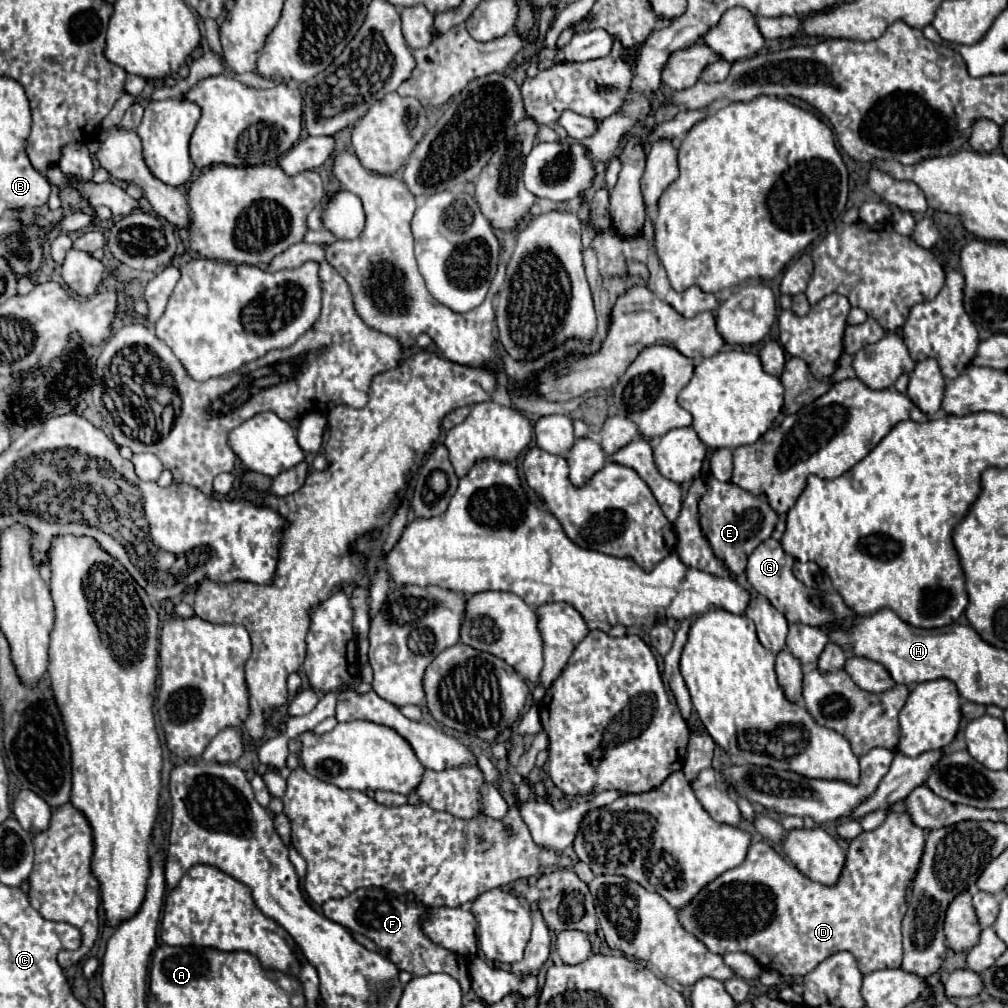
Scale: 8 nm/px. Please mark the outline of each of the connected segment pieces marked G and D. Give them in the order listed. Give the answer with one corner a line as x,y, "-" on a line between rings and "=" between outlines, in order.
769,537
749,555
745,575
747,575
747,581
751,583
753,591
757,595
767,597
769,603
773,607
777,607
787,617
787,621
791,621
791,623
801,621
801,623
807,623
807,625
813,625
813,627
831,627
835,621
843,621
845,625
849,625
849,619
851,619
853,611
843,603
841,595
837,591
831,591
831,595
829,595
825,591
805,587
795,577
793,563
795,563
795,559
789,553
783,551
781,543
773,537
=
889,811
883,825
873,831
863,831
851,841
839,883
825,887
801,875
793,863
787,863
765,841
751,843
745,861
705,885
685,907
677,909
677,917
683,929
705,943
711,953
725,955
745,951
753,955
761,967
769,967
781,975
807,975
823,959
839,951
853,953
863,975
877,969
901,967
901,919
907,907
905,889
919,867
923,845
925,831
913,825
907,813

